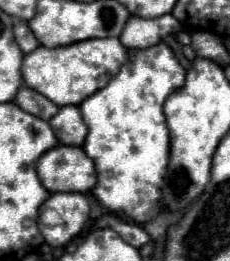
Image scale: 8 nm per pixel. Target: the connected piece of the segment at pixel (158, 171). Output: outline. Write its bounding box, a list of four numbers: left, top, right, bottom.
[79,42,185,222]

